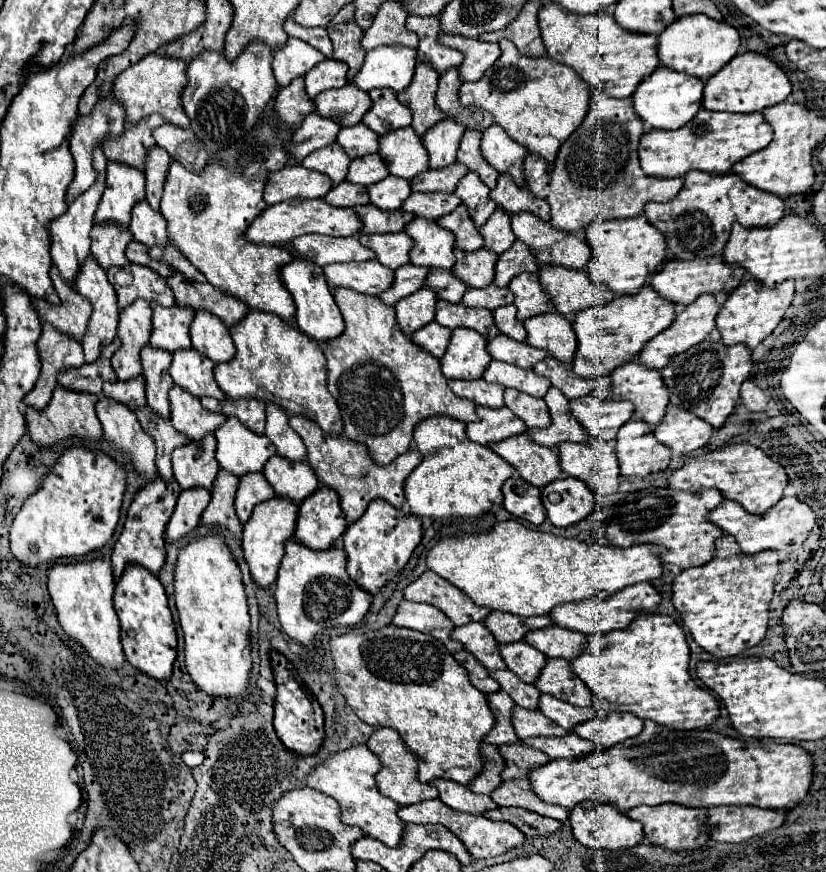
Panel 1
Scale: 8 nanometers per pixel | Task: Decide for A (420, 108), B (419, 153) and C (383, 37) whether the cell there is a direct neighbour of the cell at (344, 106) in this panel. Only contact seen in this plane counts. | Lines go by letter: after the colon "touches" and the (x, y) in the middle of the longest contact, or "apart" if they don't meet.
A: apart
B: apart
C: apart

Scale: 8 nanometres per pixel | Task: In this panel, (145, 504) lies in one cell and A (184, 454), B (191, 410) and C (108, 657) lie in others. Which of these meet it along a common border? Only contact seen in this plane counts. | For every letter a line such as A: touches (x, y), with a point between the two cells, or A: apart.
A: touches (178, 485)
B: apart
C: touches (112, 570)

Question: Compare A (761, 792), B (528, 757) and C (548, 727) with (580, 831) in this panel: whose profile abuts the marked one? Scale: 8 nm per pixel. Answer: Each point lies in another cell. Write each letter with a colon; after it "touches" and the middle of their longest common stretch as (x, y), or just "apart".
A: touches (598, 802)
B: apart
C: apart

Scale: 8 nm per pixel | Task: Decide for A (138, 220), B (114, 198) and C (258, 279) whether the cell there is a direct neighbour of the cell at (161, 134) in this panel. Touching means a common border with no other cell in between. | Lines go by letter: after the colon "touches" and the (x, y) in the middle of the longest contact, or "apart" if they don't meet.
A: apart
B: apart
C: touches (190, 169)

